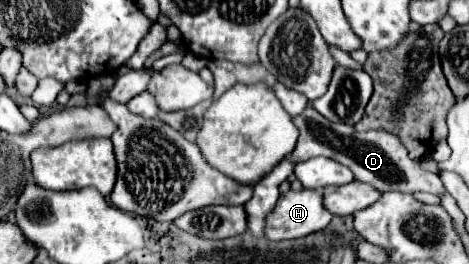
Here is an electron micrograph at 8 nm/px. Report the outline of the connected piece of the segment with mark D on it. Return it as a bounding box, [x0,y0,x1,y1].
[288,104,444,194]

